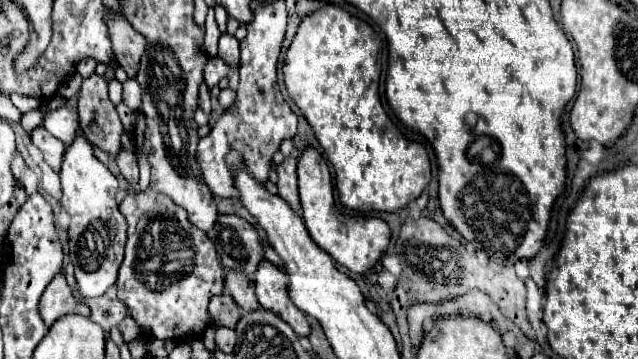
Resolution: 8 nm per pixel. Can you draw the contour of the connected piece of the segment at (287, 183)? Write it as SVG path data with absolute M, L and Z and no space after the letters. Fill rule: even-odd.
M287 157L279 167L277 167L277 187L279 187L279 197L285 199L297 215L301 215L301 203L299 203L299 193L297 193L297 159Z

